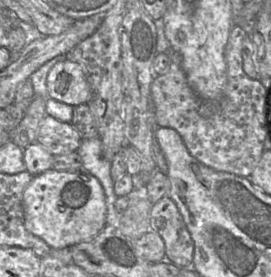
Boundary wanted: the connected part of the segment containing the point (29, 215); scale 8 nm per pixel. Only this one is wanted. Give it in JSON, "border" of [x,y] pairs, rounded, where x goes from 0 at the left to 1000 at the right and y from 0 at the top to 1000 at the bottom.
{"border":[[[188,606],[122,632],[85,693],[81,747],[92,823],[199,899],[332,866],[391,816],[395,751],[380,675],[310,606],[284,617],[210,617]]]}

